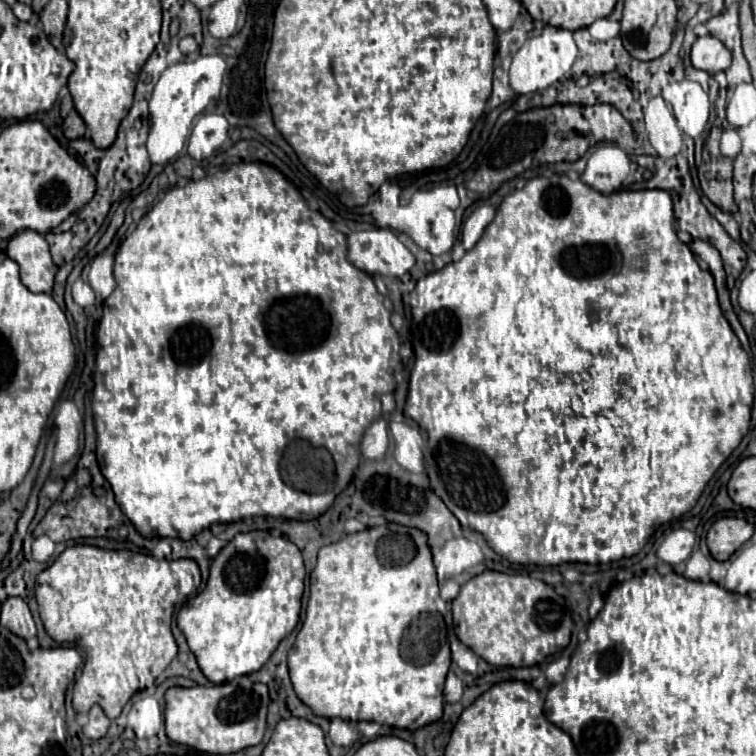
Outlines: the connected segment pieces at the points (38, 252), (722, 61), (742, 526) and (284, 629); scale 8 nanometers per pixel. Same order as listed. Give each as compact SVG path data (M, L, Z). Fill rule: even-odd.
M19 231L7 245L7 253L21 267L21 283L33 293L51 293L57 265L41 233Z
M713 35L699 37L691 49L691 63L695 69L715 75L731 65L731 51Z
M723 517L707 533L707 547L717 561L727 561L753 535L753 525L739 517Z
M267 531L241 533L219 551L205 589L177 615L177 627L211 683L227 683L265 665L279 641L299 622L303 579L301 551L289 539L271 537ZM243 553L263 555L245 565Z

